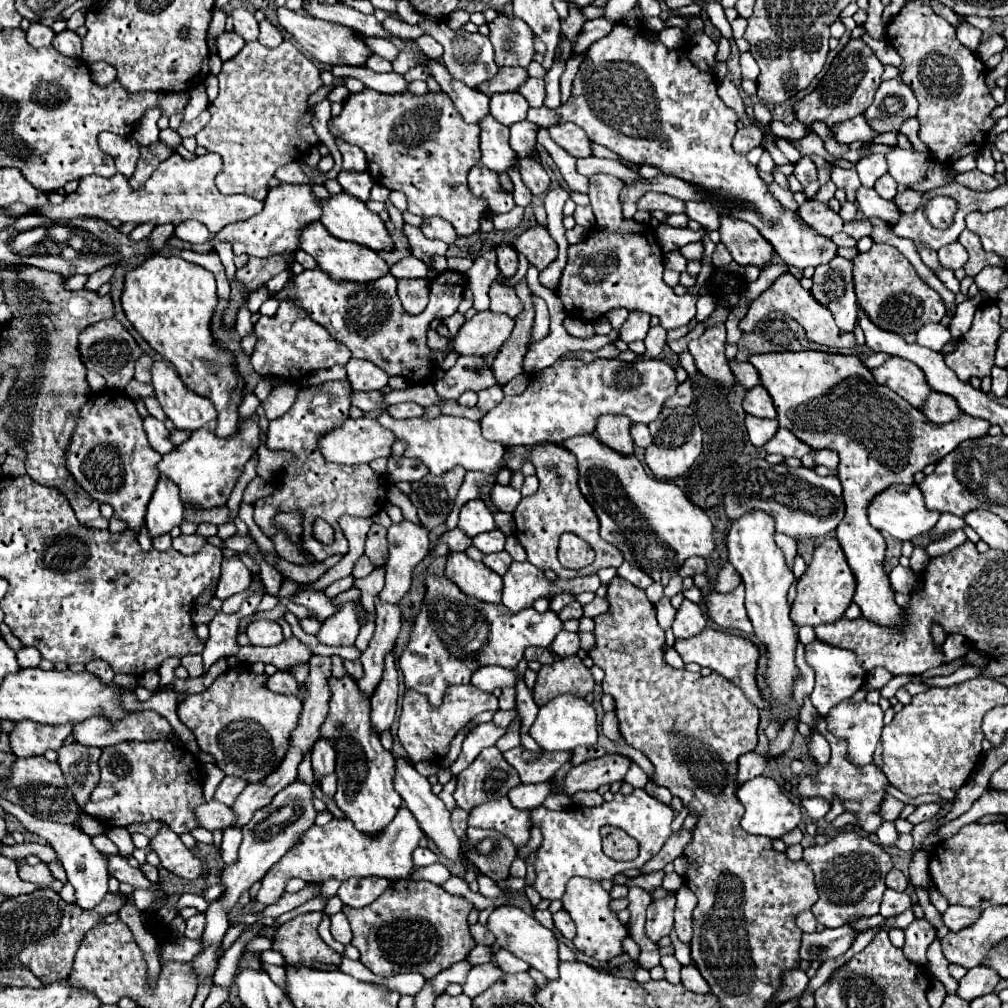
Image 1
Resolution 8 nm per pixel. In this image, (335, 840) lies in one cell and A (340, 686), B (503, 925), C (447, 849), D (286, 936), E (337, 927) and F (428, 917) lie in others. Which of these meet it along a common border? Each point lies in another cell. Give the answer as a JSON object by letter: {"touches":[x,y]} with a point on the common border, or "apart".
{"A":{"touches":[378,832]},"B":"apart","C":{"touches":[415,818]},"D":"apart","E":"apart","F":{"touches":[397,879]}}

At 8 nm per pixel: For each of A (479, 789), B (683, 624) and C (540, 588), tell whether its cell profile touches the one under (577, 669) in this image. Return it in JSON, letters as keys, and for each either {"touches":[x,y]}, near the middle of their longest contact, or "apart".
{"A":"apart","B":"apart","C":"apart"}

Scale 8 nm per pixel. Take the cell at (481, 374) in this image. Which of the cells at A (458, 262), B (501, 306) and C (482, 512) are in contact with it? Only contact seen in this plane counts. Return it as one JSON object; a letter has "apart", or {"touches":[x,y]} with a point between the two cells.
{"A":"apart","B":"apart","C":"apart"}

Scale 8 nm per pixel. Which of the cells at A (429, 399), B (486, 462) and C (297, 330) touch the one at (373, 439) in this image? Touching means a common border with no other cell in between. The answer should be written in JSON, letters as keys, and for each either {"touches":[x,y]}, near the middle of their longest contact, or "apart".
{"A":"apart","B":{"touches":[387,428]},"C":"apart"}

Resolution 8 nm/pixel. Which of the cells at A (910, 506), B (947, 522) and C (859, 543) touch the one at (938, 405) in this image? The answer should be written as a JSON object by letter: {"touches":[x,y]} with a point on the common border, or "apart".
{"A":"apart","B":"apart","C":{"touches":[934,422]}}

